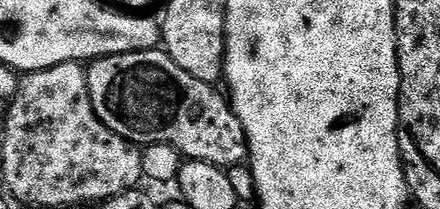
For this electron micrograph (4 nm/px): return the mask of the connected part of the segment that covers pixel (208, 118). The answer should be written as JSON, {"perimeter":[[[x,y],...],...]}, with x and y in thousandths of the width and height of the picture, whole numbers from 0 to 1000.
{"perimeter":[[[370,239],[232,268],[198,311],[200,445],[214,545],[300,689],[395,699],[411,751],[523,809],[564,766],[564,679],[507,435],[423,354]]]}

